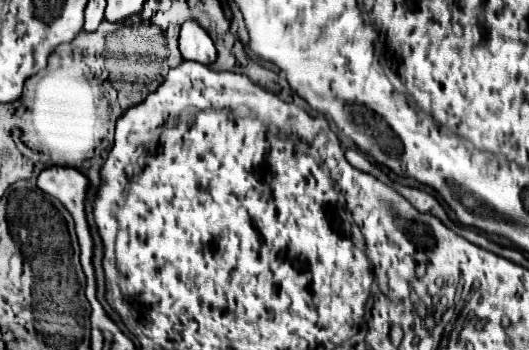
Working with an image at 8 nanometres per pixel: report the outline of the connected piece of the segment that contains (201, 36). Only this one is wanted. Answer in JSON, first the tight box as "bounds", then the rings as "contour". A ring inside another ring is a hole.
{"bounds":[179,20,217,66],"contour":[[[193,20],[185,22],[181,26],[181,34],[179,34],[179,52],[183,56],[183,60],[193,60],[193,62],[201,62],[205,66],[213,64],[217,58],[217,50],[213,46],[213,40],[209,38],[209,34]]]}

